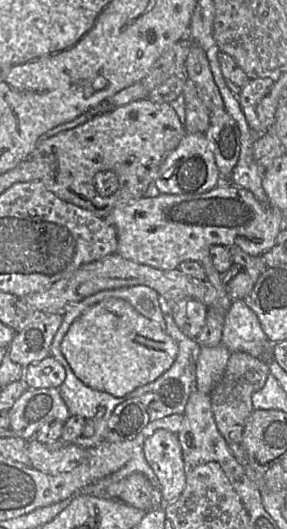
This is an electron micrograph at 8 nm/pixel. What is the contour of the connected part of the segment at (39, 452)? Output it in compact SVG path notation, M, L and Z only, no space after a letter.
M35 439L27 444L29 466L45 474L57 475L68 472L79 465L88 455L88 449L66 444L60 449L49 449Z

